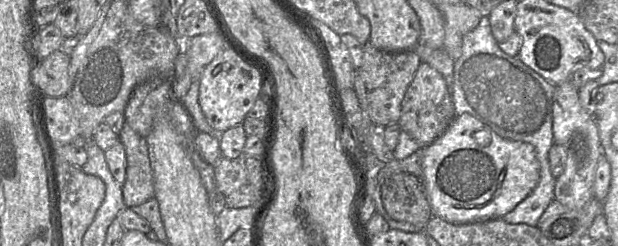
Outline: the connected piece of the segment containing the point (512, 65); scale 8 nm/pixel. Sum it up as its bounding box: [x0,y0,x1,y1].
[452,17,556,227]

